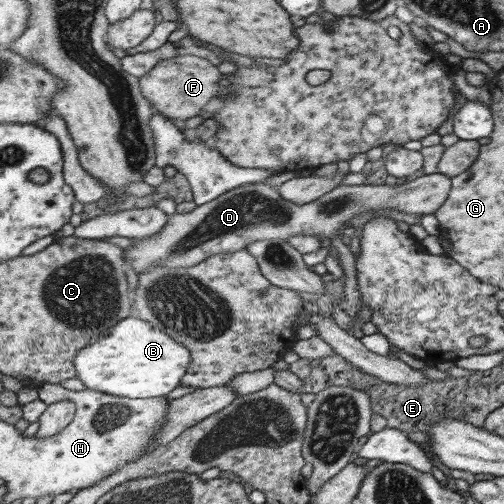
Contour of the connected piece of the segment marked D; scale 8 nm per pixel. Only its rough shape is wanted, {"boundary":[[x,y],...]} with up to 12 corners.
{"boundary":[[450,178],[342,185],[298,206],[237,187],[131,238],[138,275],[249,243],[331,235],[366,210],[433,214]]}

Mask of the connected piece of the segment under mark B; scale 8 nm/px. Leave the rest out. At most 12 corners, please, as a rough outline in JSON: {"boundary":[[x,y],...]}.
{"boundary":[[140,317],[77,353],[89,390],[167,396],[191,350]]}

